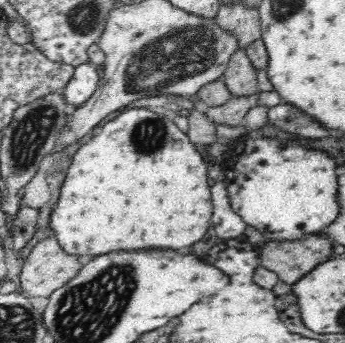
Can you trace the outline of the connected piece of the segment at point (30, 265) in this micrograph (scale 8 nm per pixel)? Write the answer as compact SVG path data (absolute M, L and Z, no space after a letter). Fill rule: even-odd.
M54 236L39 241L29 252L19 275L22 294L25 297L41 296L41 298L49 298L52 292L73 280L79 269L83 265L84 259L69 255L63 251L63 247L59 245Z

